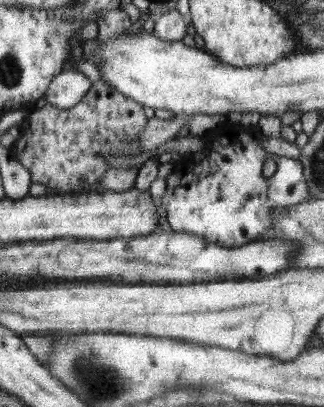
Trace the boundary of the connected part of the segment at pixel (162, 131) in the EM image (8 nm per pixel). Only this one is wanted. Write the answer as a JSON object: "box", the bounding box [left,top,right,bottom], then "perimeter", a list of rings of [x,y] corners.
{"box":[139,114,190,152],"perimeter":[[[180,114],[169,121],[163,121],[161,118],[154,116],[149,119],[149,124],[144,131],[139,131],[140,146],[143,152],[155,150],[159,145],[164,144],[170,139],[177,138],[181,131],[189,126],[190,116]]]}

